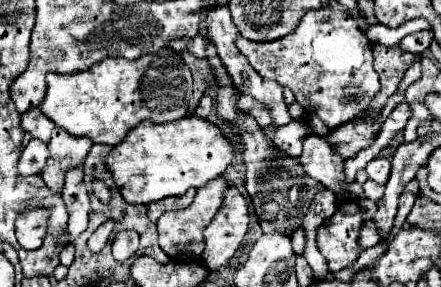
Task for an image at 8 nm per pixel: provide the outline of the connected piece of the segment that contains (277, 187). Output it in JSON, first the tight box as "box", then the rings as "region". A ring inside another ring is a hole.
{"box":[207,45,325,235],"region":[[[211,45],[207,49],[207,61],[215,73],[215,79],[217,79],[217,85],[219,85],[219,91],[217,91],[217,115],[235,125],[237,127],[237,135],[241,137],[241,143],[245,145],[245,151],[243,151],[243,163],[245,163],[245,169],[247,169],[247,175],[245,175],[245,189],[247,193],[253,197],[253,207],[255,207],[255,213],[259,217],[259,223],[261,223],[261,229],[263,233],[285,233],[289,235],[291,231],[295,231],[301,221],[303,221],[303,215],[309,211],[309,205],[313,201],[313,197],[323,191],[325,187],[311,179],[303,169],[301,169],[301,163],[293,157],[287,157],[287,155],[281,155],[281,157],[275,157],[275,159],[267,159],[267,149],[277,149],[273,145],[273,141],[263,133],[263,129],[257,125],[257,121],[243,113],[239,107],[237,107],[237,99],[239,99],[239,89],[233,85],[225,65],[221,63],[215,47]]]}

